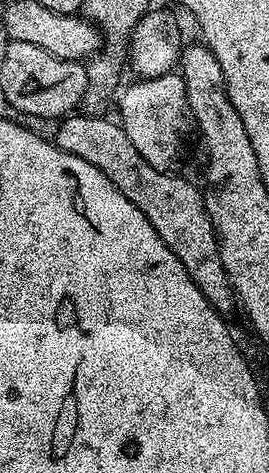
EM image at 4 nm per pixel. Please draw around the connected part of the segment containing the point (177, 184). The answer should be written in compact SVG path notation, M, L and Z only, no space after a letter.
M74 112L69 116L63 117L57 123L58 131L52 134L52 141L64 152L72 156L80 156L88 160L156 228L160 240L184 264L190 279L204 292L208 304L217 314L230 316L234 306L236 310L236 295L228 276L224 272L224 264L220 260L220 248L218 247L218 238L214 235L212 220L206 211L206 199L203 191L198 190L186 178L181 178L175 172L167 172L152 168L136 148L132 148L132 140L124 132L124 128L113 117L99 116L97 114L88 114L85 112Z

